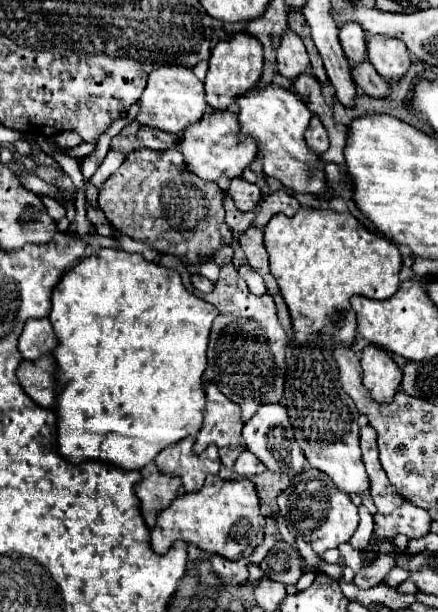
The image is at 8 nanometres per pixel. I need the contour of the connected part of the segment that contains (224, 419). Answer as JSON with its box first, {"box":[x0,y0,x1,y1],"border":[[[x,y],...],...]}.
{"box":[193,384,245,470],"border":[[[205,384],[207,394],[207,414],[201,432],[197,434],[197,442],[193,446],[195,454],[201,454],[209,444],[217,444],[219,456],[225,468],[231,470],[237,454],[245,450],[245,442],[241,438],[243,420],[241,408],[231,402],[225,394],[217,390],[215,384]]]}

